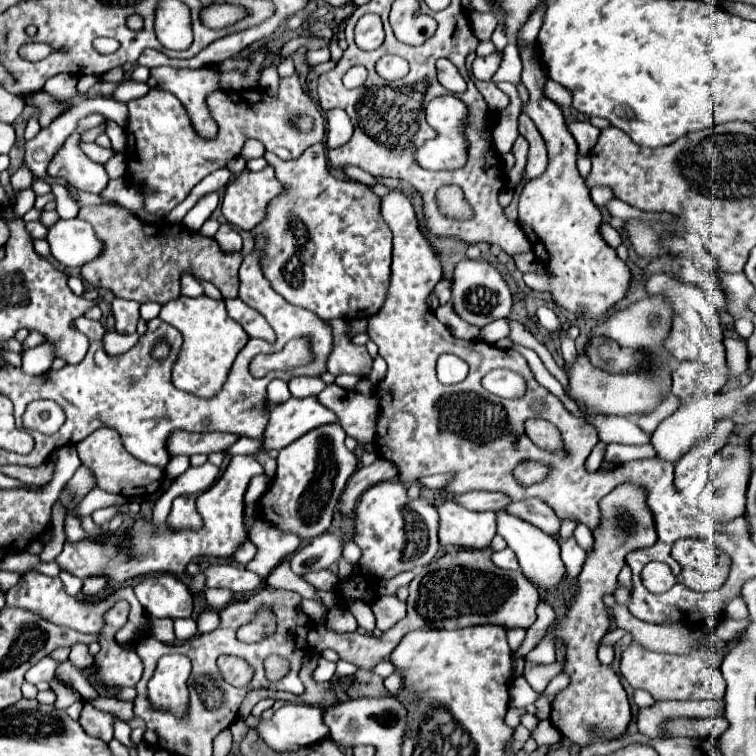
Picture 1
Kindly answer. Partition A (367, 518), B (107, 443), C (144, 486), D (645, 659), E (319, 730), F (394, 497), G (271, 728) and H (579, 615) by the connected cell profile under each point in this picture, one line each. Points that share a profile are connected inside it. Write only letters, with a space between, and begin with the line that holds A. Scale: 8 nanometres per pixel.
A F
B C
D
E G
H

